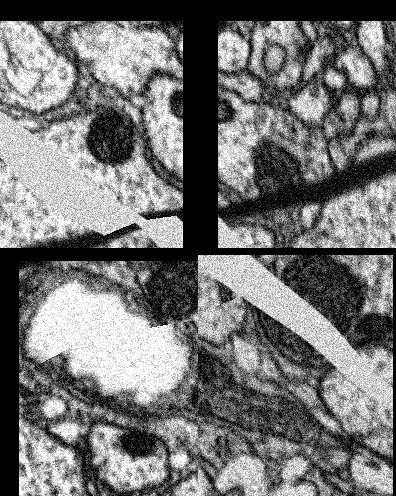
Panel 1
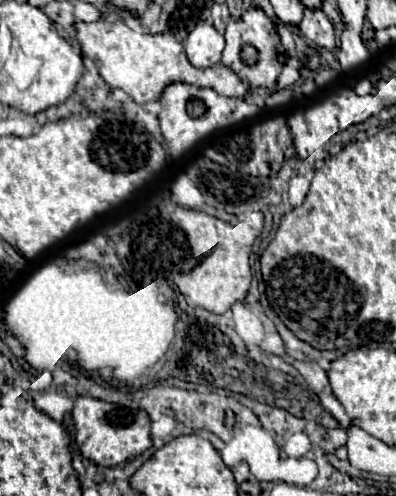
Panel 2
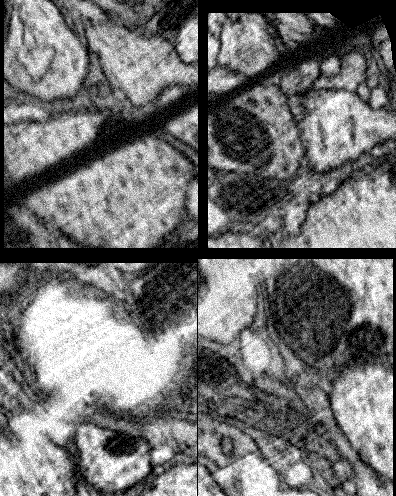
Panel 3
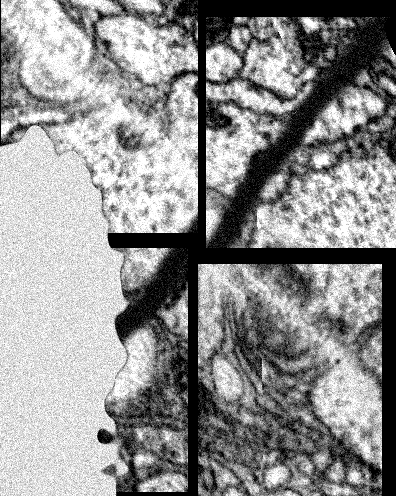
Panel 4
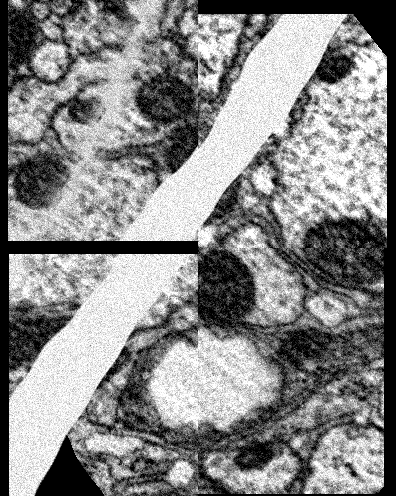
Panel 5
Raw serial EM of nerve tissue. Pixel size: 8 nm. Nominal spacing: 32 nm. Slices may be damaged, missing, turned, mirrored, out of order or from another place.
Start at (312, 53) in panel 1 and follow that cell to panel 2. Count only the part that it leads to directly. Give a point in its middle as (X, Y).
(291, 73)

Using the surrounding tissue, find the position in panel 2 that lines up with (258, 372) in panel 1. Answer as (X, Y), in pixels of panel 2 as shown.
(261, 342)

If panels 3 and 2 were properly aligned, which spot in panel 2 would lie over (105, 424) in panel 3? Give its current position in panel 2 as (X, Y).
(102, 397)

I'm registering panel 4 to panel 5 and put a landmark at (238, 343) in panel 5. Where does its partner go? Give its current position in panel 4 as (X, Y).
(144, 333)

